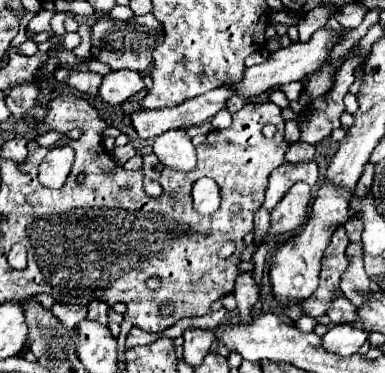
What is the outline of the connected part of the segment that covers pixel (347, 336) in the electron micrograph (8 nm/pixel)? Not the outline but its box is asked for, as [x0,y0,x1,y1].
[322,324,366,356]

